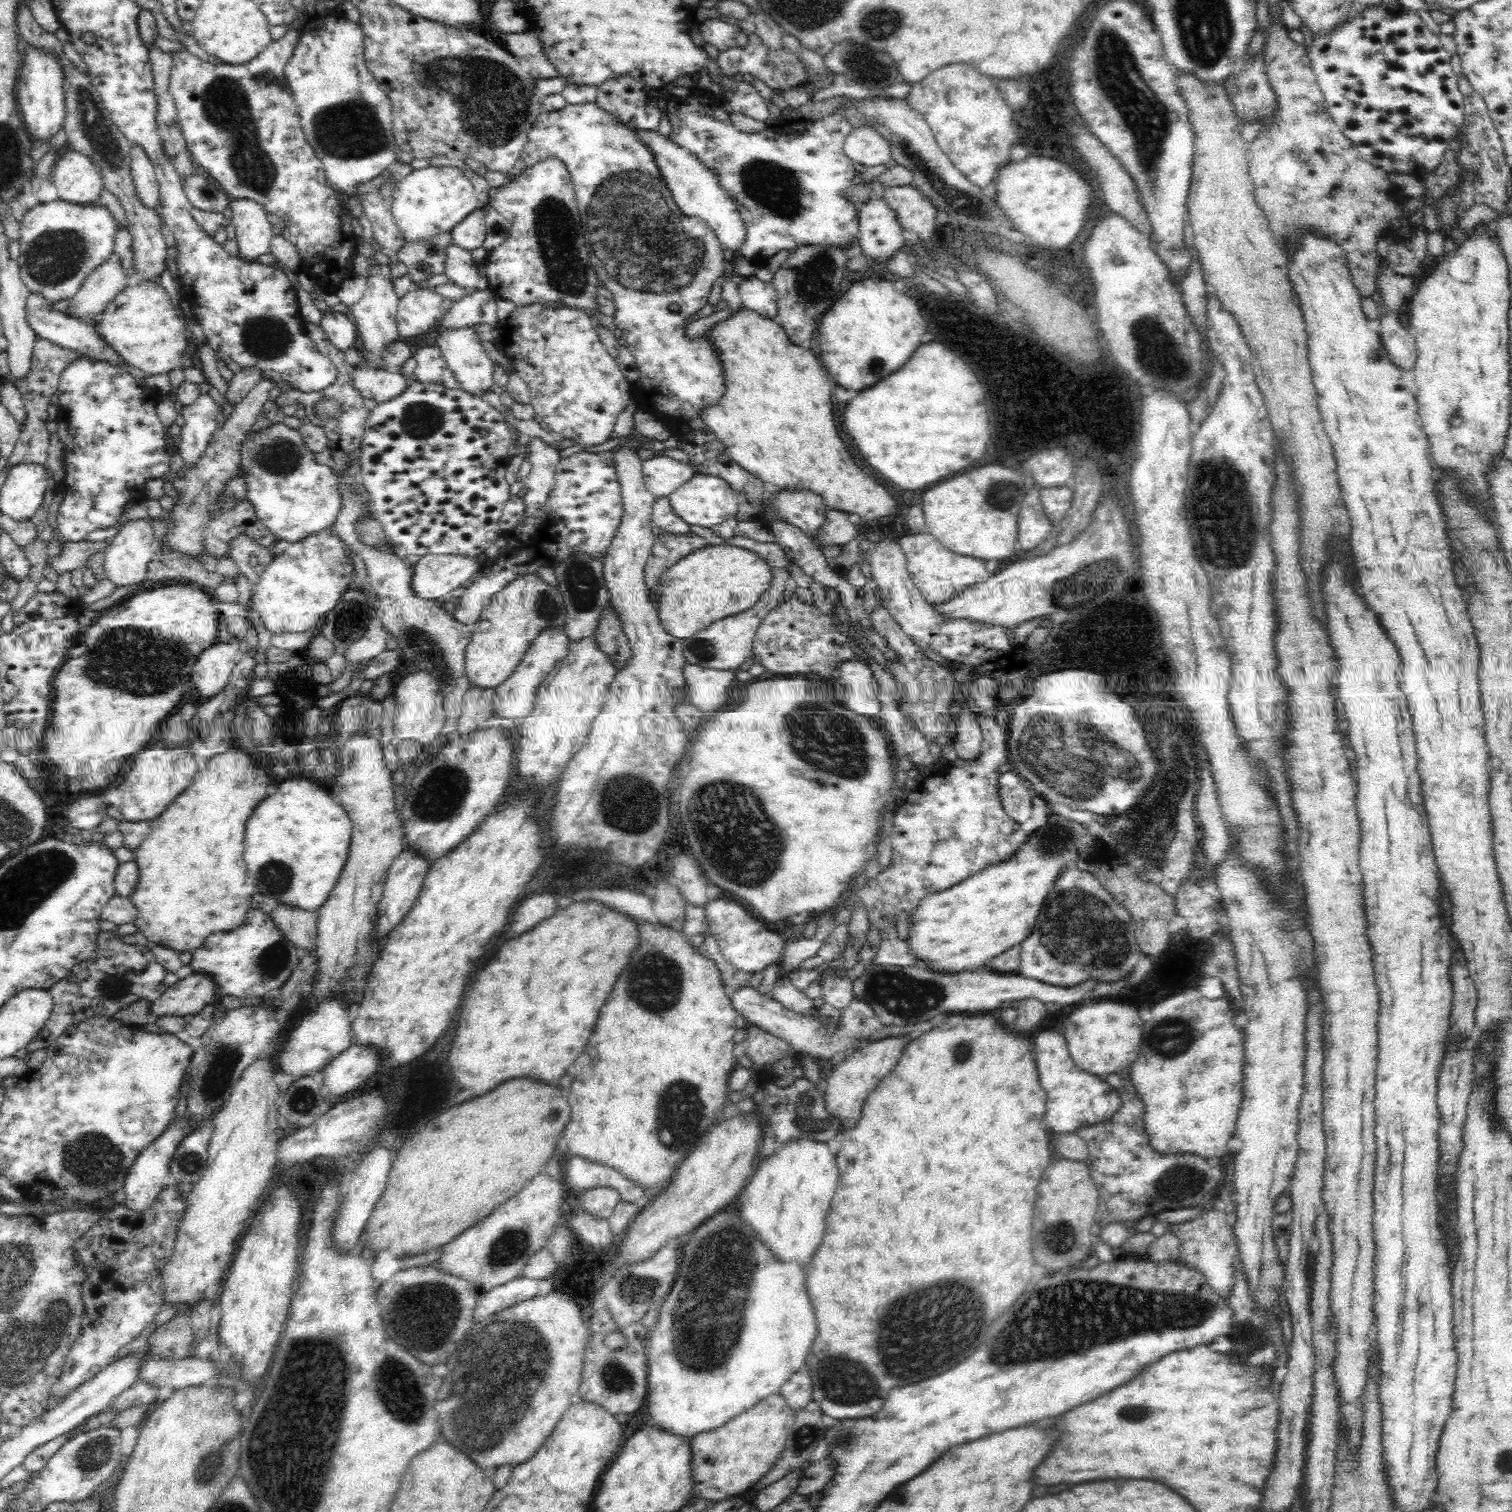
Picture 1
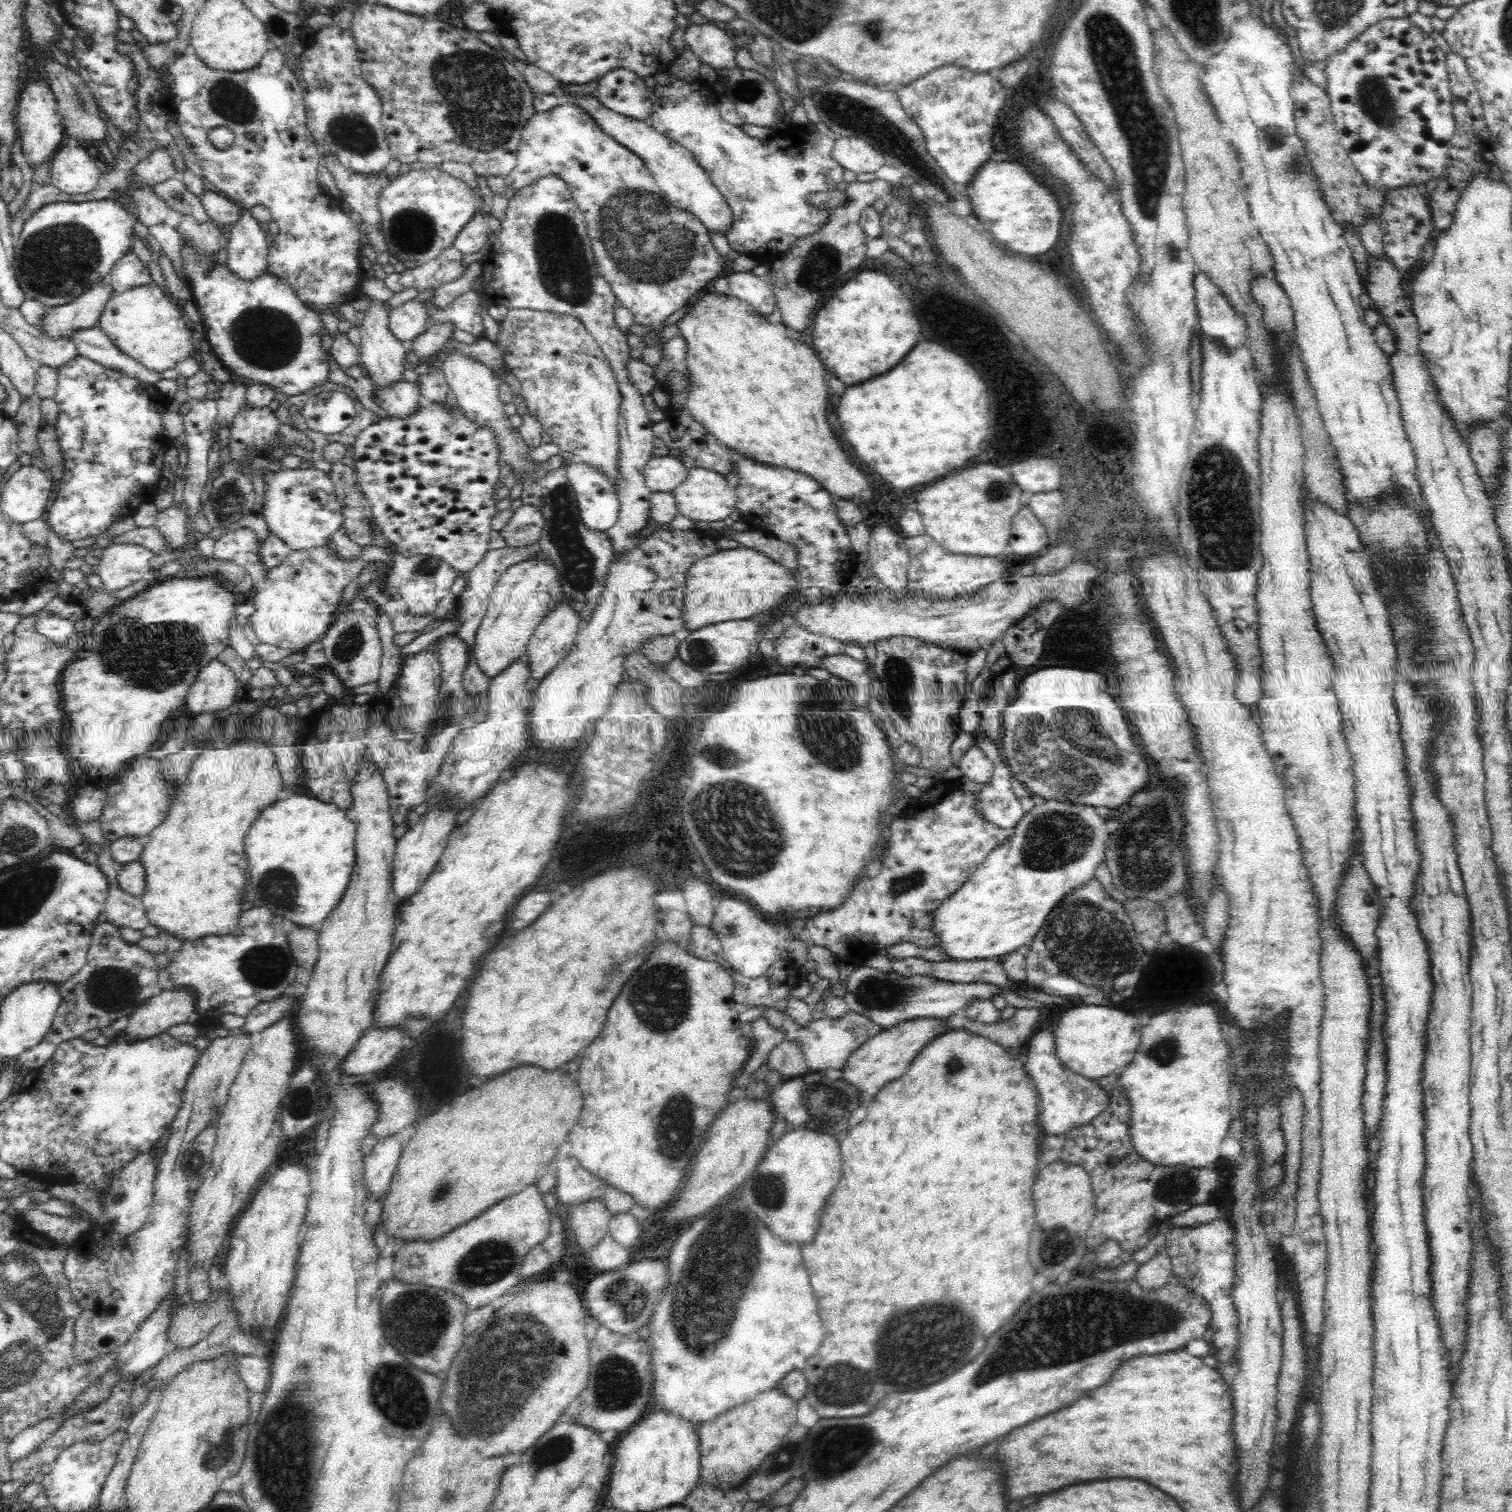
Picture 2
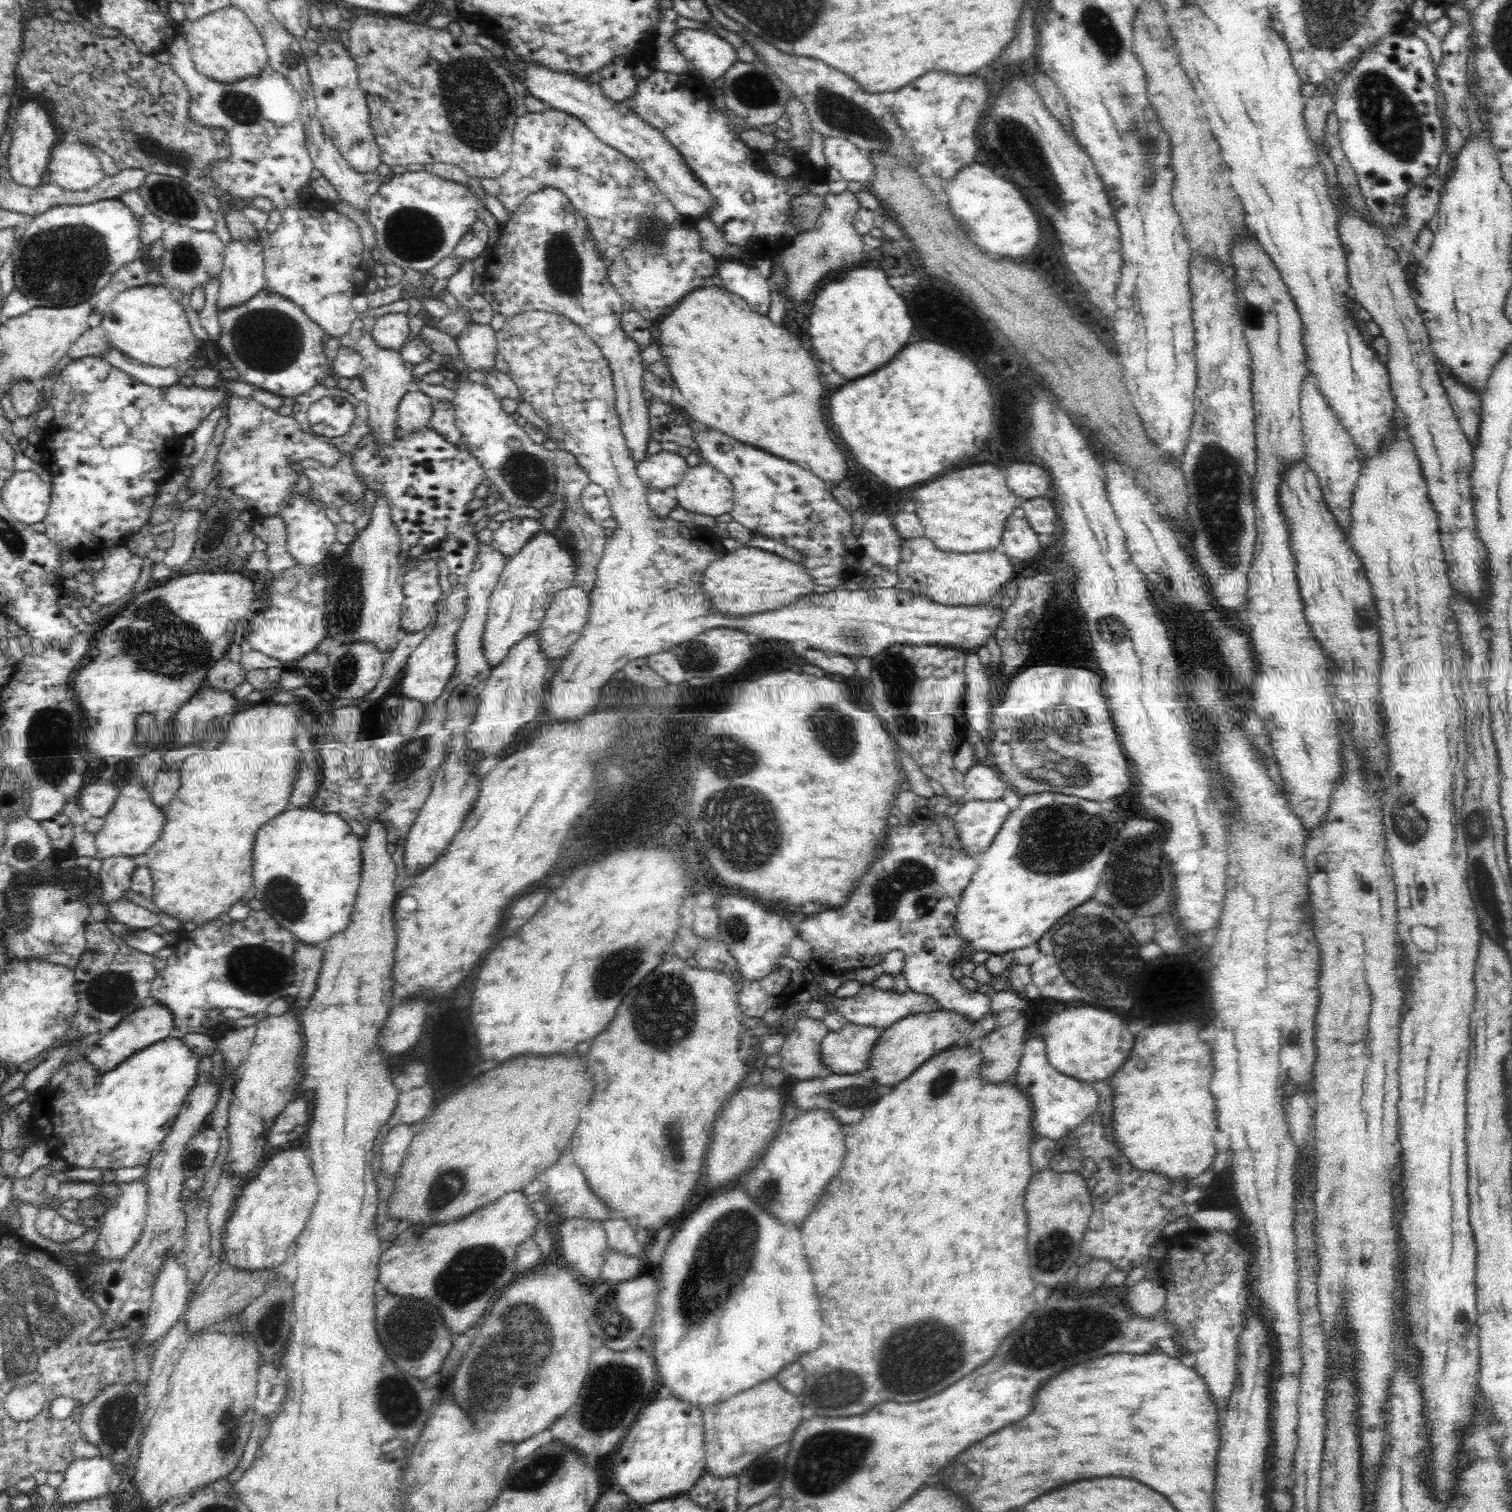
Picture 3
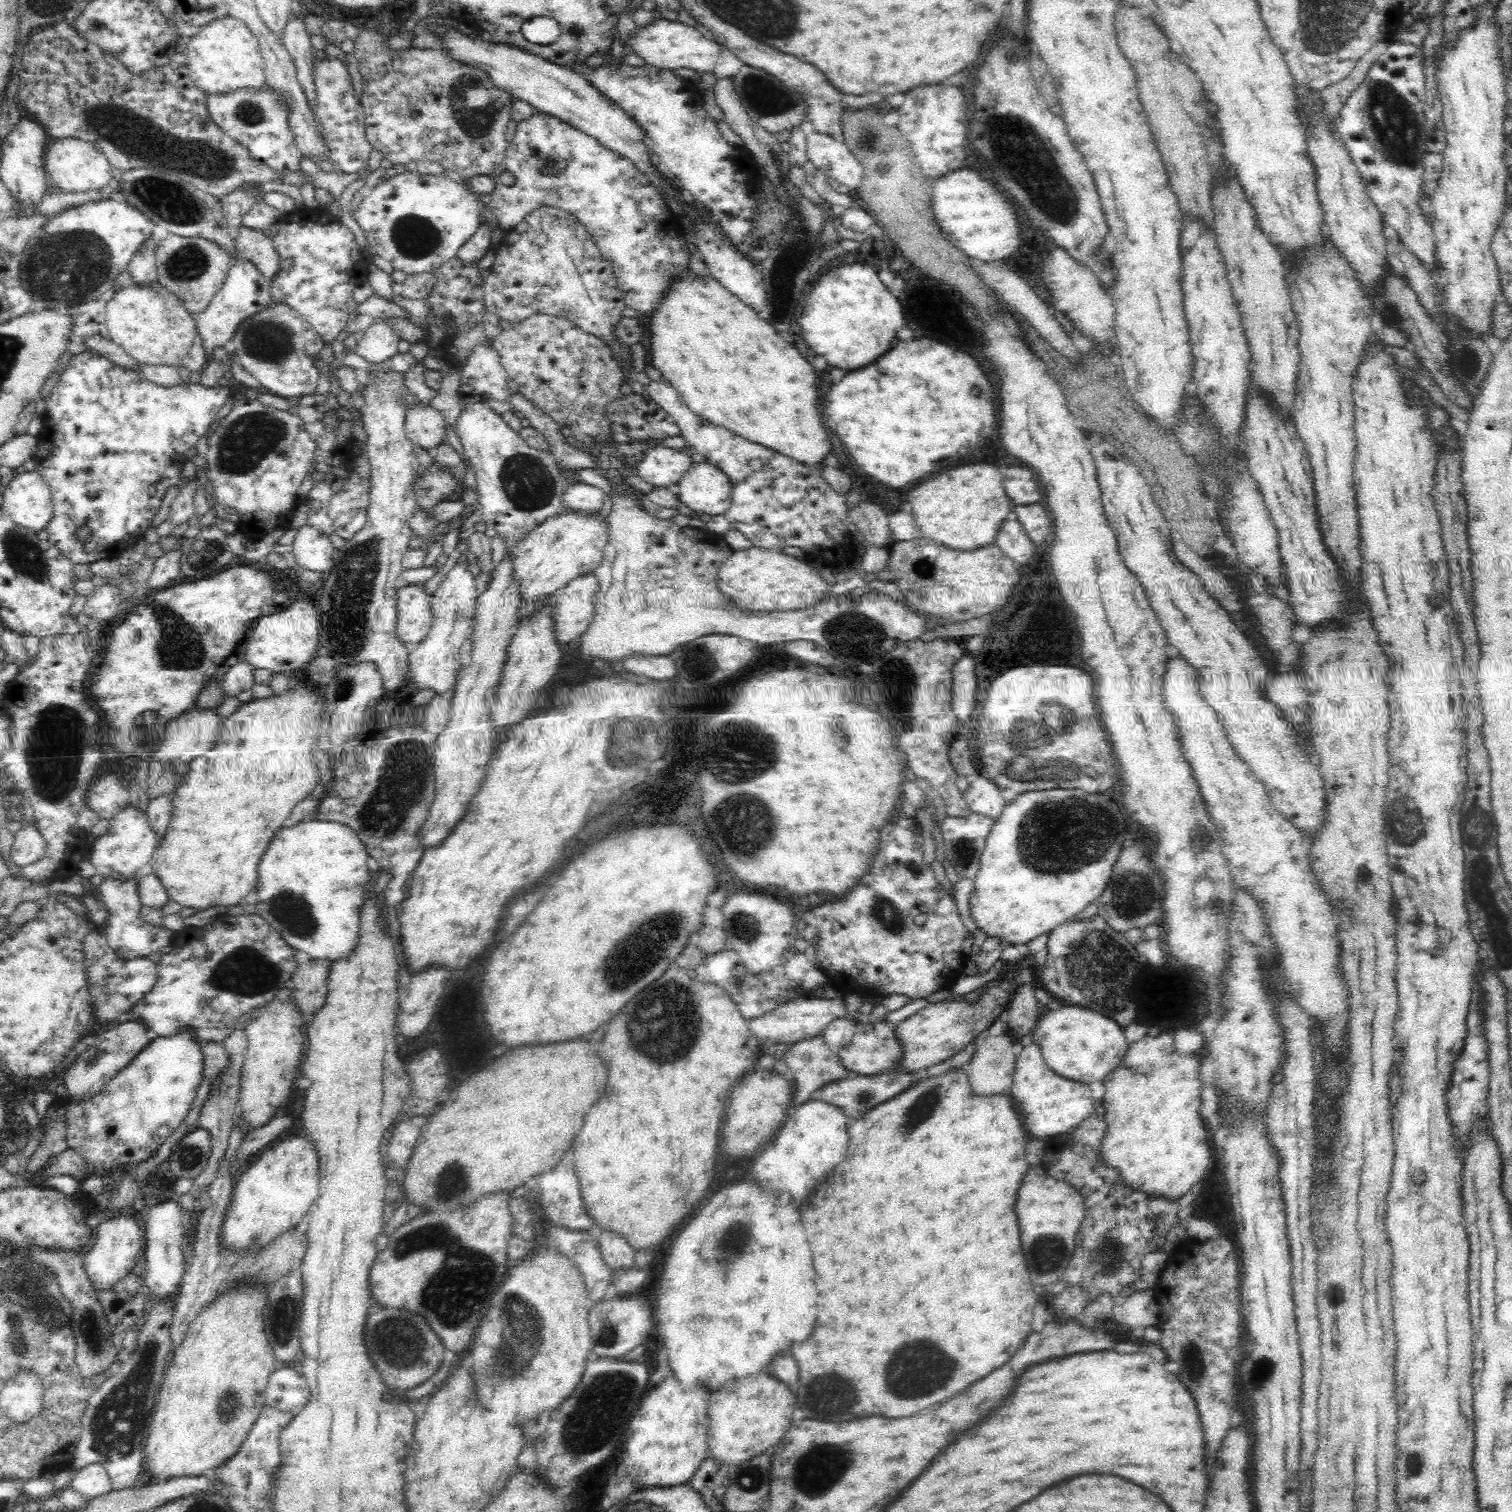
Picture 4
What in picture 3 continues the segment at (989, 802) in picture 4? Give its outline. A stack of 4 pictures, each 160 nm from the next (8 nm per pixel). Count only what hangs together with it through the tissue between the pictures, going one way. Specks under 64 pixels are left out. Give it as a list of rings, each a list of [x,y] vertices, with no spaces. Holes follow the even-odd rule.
[[[976,764],[965,774],[965,789],[971,800],[998,800],[1004,796],[1005,782],[1002,782],[996,768]]]

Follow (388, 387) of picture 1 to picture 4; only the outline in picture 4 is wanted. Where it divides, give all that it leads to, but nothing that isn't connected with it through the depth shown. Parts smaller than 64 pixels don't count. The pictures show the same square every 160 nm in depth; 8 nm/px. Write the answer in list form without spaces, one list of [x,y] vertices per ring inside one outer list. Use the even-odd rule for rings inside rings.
[[[416,401],[406,407],[405,435],[414,447],[424,448],[430,453],[446,440],[446,421],[430,402]]]

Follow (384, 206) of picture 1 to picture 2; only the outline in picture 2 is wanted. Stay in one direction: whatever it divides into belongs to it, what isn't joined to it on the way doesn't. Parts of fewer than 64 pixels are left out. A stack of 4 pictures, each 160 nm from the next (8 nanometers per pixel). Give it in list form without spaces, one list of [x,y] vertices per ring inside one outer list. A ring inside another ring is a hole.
[[[324,155],[324,158],[326,168],[332,174],[334,184],[344,198],[343,202],[347,202],[351,210],[360,214],[362,223],[368,224],[370,229],[382,230],[378,197],[393,178],[390,178],[384,170],[371,175],[362,175],[343,167],[334,155]]]

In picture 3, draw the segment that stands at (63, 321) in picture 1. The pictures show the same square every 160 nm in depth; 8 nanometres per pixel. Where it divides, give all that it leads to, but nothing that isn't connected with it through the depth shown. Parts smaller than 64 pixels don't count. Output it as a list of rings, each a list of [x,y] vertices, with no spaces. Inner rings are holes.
[[[116,347],[106,350],[102,354],[102,359],[132,376],[135,380],[153,388],[165,388],[179,383],[180,375],[175,367],[158,368],[157,366],[146,365],[135,358],[130,358]]]

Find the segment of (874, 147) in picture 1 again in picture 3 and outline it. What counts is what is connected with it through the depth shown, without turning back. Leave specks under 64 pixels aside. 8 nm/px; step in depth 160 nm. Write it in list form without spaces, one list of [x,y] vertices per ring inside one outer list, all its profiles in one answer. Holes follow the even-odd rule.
[[[826,137],[823,148],[827,168],[834,167],[846,182],[864,183],[874,177],[874,166],[870,157],[849,140]]]

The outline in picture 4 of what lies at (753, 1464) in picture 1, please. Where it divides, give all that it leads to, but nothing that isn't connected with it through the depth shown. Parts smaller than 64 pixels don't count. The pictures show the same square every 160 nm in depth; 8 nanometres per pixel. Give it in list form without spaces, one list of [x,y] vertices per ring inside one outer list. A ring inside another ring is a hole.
[[[767,1372],[734,1379],[717,1388],[711,1396],[712,1402],[708,1406],[710,1428],[707,1430],[707,1450],[709,1457],[716,1463],[731,1468],[753,1456],[772,1451],[784,1432],[788,1432],[792,1410],[796,1406],[796,1398],[788,1386]]]

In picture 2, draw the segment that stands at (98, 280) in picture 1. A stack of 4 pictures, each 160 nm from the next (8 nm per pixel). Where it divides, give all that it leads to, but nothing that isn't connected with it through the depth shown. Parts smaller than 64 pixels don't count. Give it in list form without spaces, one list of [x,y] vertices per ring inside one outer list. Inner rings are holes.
[[[103,279],[68,305],[46,308],[35,325],[50,338],[68,339],[74,330],[98,326],[101,312],[113,294],[109,279]]]

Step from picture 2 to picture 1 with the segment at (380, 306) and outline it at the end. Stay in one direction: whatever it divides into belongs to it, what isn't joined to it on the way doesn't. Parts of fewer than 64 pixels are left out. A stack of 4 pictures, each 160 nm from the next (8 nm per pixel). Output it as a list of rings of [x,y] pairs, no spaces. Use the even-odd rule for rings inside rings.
[[[378,263],[370,265],[367,288],[363,298],[346,309],[354,321],[358,338],[362,340],[362,346],[366,348],[366,351],[378,353],[378,356],[383,353],[385,356],[384,351],[388,351],[388,346],[399,340],[400,335],[395,319],[398,303],[399,297],[394,293],[394,283],[392,283],[391,266]]]

